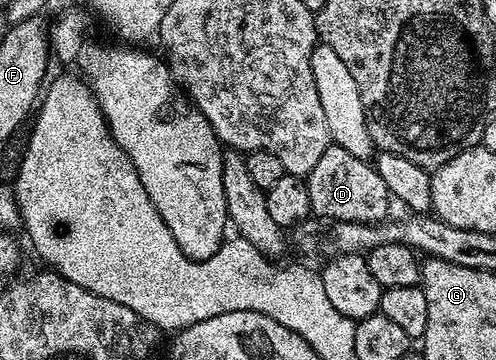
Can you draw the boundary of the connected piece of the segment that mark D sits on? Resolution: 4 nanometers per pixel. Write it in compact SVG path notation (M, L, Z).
M330 145L318 165L306 176L312 215L338 223L382 223L389 218L390 196L386 181L369 160L354 157L346 149Z

